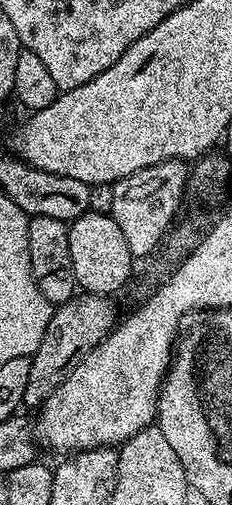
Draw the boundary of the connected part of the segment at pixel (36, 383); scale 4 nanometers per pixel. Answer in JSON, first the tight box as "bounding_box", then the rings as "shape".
{"bounding_box":[24,292,119,409],"shape":[[[79,292],[69,302],[58,305],[50,316],[45,337],[31,359],[28,385],[25,386],[24,407],[38,409],[65,380],[80,358],[96,348],[115,328],[119,321],[116,300],[111,296]]]}

